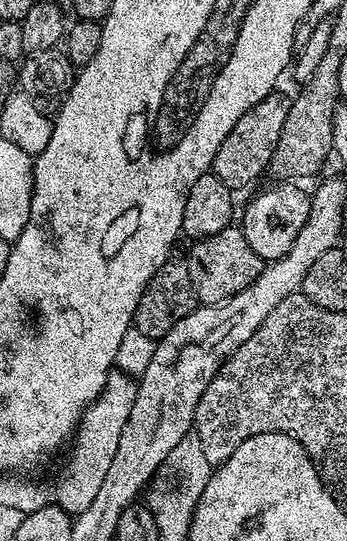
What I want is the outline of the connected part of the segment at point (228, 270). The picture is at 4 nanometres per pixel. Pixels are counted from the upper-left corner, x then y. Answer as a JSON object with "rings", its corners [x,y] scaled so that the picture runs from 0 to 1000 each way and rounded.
{"rings":[[[660,416],[611,438],[568,444],[553,457],[553,468],[542,475],[542,510],[550,516],[553,538],[585,566],[646,560],[677,542],[718,530],[761,492],[761,481],[744,475],[709,445],[700,425],[680,416]]]}

